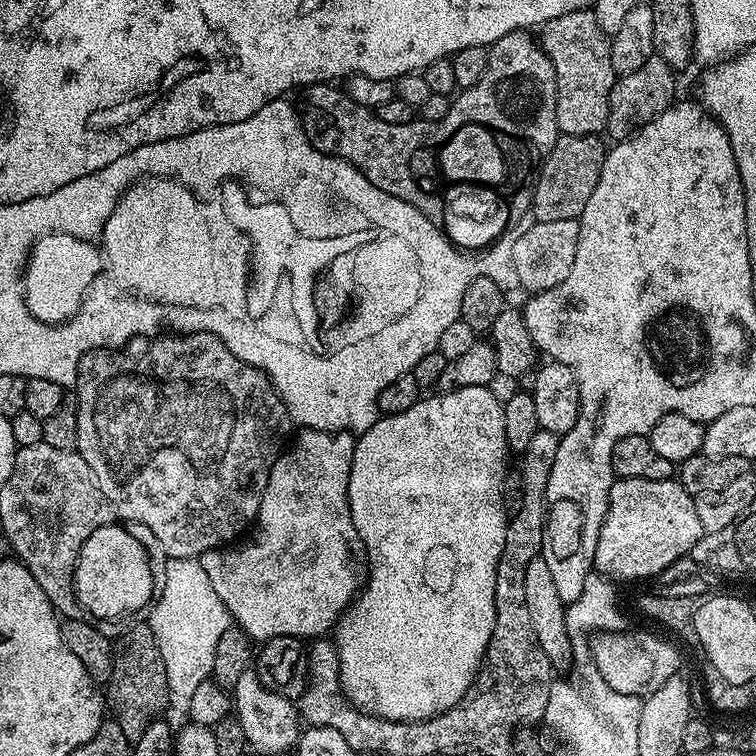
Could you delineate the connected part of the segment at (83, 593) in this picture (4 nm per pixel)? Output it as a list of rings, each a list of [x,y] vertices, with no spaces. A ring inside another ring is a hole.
[[[118,524],[98,527],[88,538],[84,536],[84,540],[80,540],[80,547],[84,552],[94,550],[96,564],[95,568],[86,566],[84,562],[76,564],[72,580],[68,580],[68,584],[72,584],[72,600],[80,604],[84,620],[90,621],[102,614],[106,614],[109,621],[117,620],[151,603],[155,588],[149,559],[141,542],[128,532],[127,527]]]

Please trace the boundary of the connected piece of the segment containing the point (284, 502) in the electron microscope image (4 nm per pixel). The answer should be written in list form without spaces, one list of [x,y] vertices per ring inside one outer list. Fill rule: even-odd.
[[[313,428],[299,434],[296,445],[281,451],[270,470],[254,531],[243,541],[245,544],[237,552],[235,547],[221,546],[199,557],[204,576],[210,578],[212,592],[222,598],[222,606],[226,606],[235,627],[241,628],[253,642],[279,636],[320,638],[331,633],[361,591],[366,576],[364,543],[358,530],[354,530],[348,501],[357,437],[350,432],[319,432]]]

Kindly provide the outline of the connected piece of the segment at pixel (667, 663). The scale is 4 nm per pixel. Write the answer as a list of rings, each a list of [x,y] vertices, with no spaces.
[[[599,632],[590,644],[596,647],[592,660],[596,663],[596,672],[602,678],[604,687],[619,691],[627,696],[649,696],[652,689],[662,686],[666,678],[677,675],[676,648],[664,640],[652,640],[648,632]]]

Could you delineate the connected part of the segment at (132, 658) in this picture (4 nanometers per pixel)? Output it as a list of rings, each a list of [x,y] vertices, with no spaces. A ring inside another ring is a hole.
[[[147,623],[136,624],[133,628],[126,629],[120,637],[115,637],[112,661],[114,670],[106,685],[106,704],[110,709],[111,719],[116,720],[118,726],[122,726],[122,734],[126,734],[130,742],[134,742],[140,737],[142,730],[150,726],[150,722],[165,715],[164,707],[167,706],[168,700],[170,701],[170,689],[166,682],[166,662],[162,662],[162,650],[158,650],[158,642]]]

